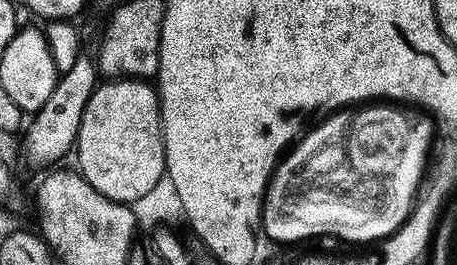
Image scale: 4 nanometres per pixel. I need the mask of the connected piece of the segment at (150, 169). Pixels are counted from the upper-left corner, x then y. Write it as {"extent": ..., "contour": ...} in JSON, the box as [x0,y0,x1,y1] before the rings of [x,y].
{"extent":[73,73,167,205],"contour":[[[104,73],[93,84],[91,93],[75,125],[73,144],[79,158],[78,170],[89,185],[108,198],[124,205],[143,200],[167,178],[167,112],[163,84],[151,73]]]}

